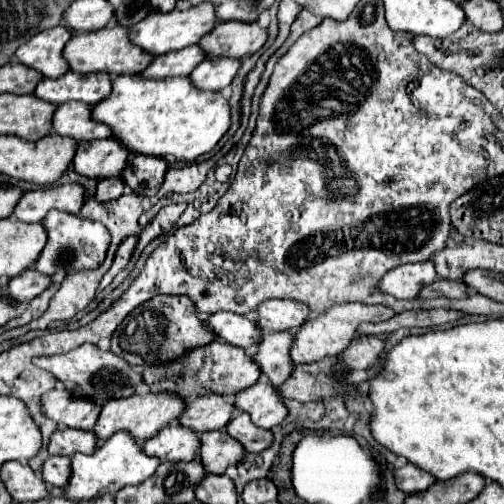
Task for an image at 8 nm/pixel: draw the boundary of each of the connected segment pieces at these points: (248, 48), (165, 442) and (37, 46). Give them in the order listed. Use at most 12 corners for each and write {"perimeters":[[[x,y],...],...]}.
{"perimeters":[[[224,21],[202,37],[206,59],[242,59],[266,43],[258,23]],[[168,425],[144,443],[162,461],[198,457],[198,435]],[[40,31],[16,57],[44,77],[68,71],[62,49],[72,31]]]}

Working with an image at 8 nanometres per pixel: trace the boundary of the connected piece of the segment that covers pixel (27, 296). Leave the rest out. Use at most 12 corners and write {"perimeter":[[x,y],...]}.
{"perimeter":[[28,271],[12,277],[2,295],[28,303],[50,285],[48,275]]}

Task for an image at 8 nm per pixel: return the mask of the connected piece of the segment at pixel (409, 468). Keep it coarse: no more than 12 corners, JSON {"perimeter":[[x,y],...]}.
{"perimeter":[[412,463],[396,469],[396,485],[408,495],[436,483]]}

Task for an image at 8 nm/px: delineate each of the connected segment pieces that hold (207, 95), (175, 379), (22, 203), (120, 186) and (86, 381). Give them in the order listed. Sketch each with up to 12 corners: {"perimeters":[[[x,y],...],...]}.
{"perimeters":[[[118,75],[92,119],[134,155],[190,163],[230,127],[188,77]],[[214,341],[144,369],[150,391],[236,395],[262,371]],[[80,185],[26,191],[12,217],[40,223],[52,209],[76,215]],[[108,177],[98,181],[98,203],[118,199],[124,193],[120,177]],[[84,343],[38,357],[74,395],[130,397],[142,375],[112,351]]]}

